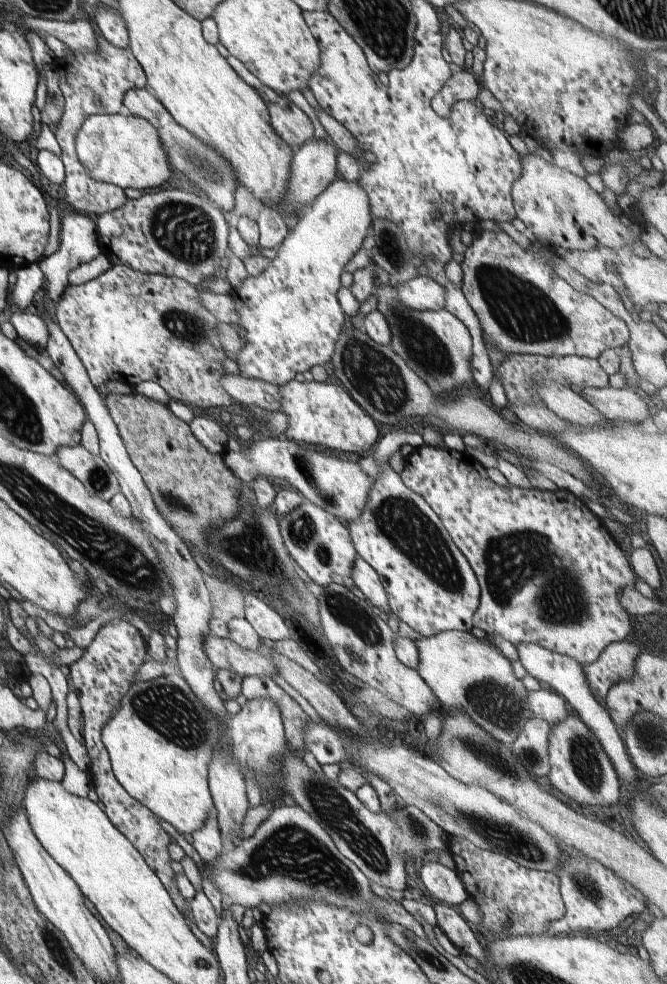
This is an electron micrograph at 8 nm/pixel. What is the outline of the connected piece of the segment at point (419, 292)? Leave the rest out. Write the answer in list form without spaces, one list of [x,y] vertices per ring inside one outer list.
[[[418,276],[394,286],[404,306],[417,311],[439,311],[445,308],[445,288],[432,277]]]

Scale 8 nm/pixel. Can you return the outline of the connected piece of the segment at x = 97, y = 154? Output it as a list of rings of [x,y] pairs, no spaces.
[[[127,113],[92,115],[77,134],[79,159],[97,181],[119,186],[121,189],[142,188],[154,190],[166,187],[171,164],[158,131],[145,118]]]

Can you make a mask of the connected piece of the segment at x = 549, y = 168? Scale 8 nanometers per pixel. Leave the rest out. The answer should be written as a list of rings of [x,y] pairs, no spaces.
[[[539,148],[521,158],[520,178],[517,178],[512,185],[511,195],[515,216],[524,222],[530,238],[545,240],[556,250],[562,248],[571,251],[587,251],[600,247],[616,250],[628,246],[631,248],[632,242],[643,242],[641,233],[635,233],[632,228],[622,224],[619,217],[612,213],[604,199],[586,182],[586,179],[558,167],[556,163],[551,164],[546,161]]]

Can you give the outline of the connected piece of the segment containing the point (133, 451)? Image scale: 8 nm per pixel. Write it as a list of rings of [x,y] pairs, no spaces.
[[[135,391],[125,395],[110,393],[105,403],[112,420],[118,427],[119,435],[128,451],[130,460],[142,475],[160,514],[166,516],[170,526],[172,525],[180,535],[181,532],[184,532],[184,541],[204,546],[206,529],[233,519],[239,513],[239,492],[243,490],[241,486],[244,483],[230,473],[222,456],[212,454],[196,440],[189,424],[176,417],[167,405],[158,404]]]

